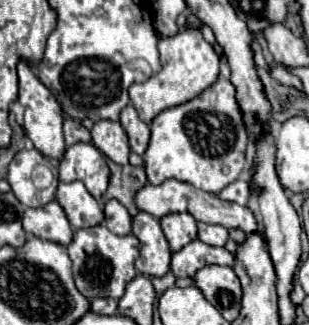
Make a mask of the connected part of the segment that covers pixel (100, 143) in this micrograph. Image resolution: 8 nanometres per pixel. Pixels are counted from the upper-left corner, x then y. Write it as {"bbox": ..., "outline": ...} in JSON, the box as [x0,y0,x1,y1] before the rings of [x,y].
{"bbox":[91,121,129,165],"outline":[[[99,121],[91,129],[93,145],[117,165],[129,163],[129,141],[121,123],[115,121]]]}

